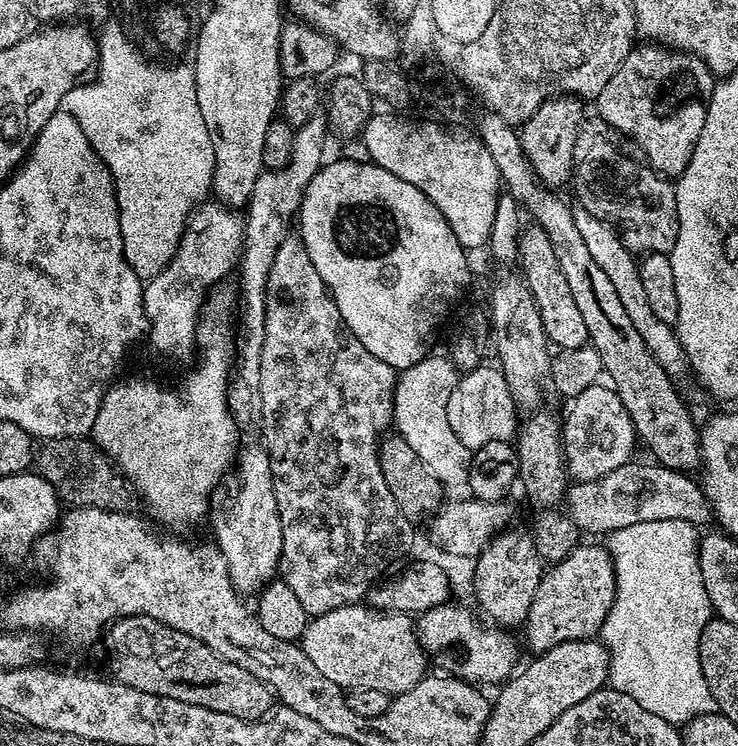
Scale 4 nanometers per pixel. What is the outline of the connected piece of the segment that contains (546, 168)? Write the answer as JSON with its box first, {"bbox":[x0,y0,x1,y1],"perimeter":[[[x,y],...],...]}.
{"bbox":[518,96,586,190],"perimeter":[[[553,96],[542,102],[530,118],[519,125],[518,135],[520,145],[534,170],[536,179],[553,190],[567,185],[572,178],[572,163],[574,162],[574,138],[580,129],[581,120],[586,112],[579,99],[575,96]]]}

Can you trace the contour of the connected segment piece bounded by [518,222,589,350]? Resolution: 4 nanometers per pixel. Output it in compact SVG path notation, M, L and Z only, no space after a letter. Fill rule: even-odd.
M534 222L521 231L518 264L524 267L522 279L532 291L549 341L555 347L557 344L556 348L560 350L585 347L589 343L586 322L582 322L582 314L570 294L570 286L566 286L566 278L562 274L562 266L558 266L558 258L554 258L554 246L550 246L550 238L546 238L544 231Z

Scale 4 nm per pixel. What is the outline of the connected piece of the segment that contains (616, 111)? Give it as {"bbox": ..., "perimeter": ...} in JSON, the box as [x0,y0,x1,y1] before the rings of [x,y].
{"bbox":[594,42,714,178],"perimeter":[[[644,42],[614,70],[614,78],[594,98],[595,115],[624,136],[633,136],[648,167],[669,178],[679,178],[706,122],[714,77],[706,62],[693,52],[681,52],[655,42]]]}

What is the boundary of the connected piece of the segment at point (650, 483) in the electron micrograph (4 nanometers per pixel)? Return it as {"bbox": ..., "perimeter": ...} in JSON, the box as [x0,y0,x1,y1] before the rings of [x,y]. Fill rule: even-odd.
{"bbox":[566,462,714,536],"perimeter":[[[629,462],[622,466],[619,466],[616,470],[610,471],[604,477],[594,478],[593,481],[582,481],[580,483],[573,483],[569,487],[566,493],[566,511],[571,520],[580,527],[581,533],[588,534],[588,532],[593,532],[594,535],[600,536],[605,532],[605,534],[611,534],[614,531],[618,531],[623,527],[630,527],[635,523],[642,522],[654,522],[655,519],[685,519],[686,522],[690,522],[697,526],[704,526],[704,524],[712,524],[714,517],[712,514],[712,508],[708,505],[708,499],[704,497],[703,487],[699,483],[696,484],[691,479],[693,478],[689,473],[686,472],[675,472],[673,468],[667,468],[661,464],[655,462],[647,462],[648,464],[636,464],[637,462]]]}

